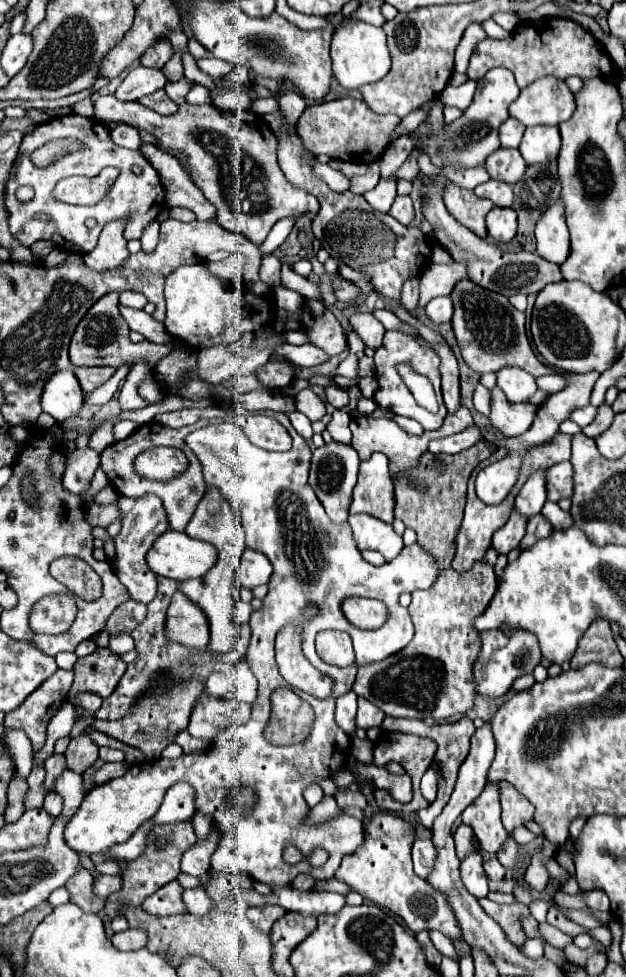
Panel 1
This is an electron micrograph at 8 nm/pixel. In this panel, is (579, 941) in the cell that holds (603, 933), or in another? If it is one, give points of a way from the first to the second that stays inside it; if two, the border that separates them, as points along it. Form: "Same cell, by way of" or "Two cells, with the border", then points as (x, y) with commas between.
Two cells, with the border (586, 933), (593, 939), (602, 943), (607, 948), (607, 950)

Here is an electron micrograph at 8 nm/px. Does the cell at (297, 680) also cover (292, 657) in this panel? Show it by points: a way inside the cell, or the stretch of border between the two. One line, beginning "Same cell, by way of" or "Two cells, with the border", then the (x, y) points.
Same cell, by way of (295, 669)

